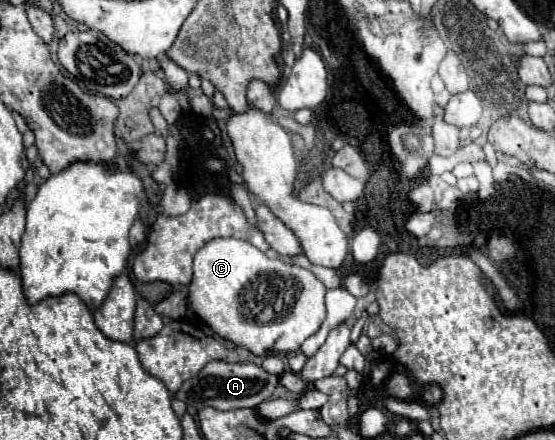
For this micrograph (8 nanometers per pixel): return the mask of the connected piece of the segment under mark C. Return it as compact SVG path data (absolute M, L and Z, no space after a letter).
M211 239L193 259L189 303L193 311L223 339L255 355L297 351L325 321L325 285L307 269L283 259L269 259L241 239Z

